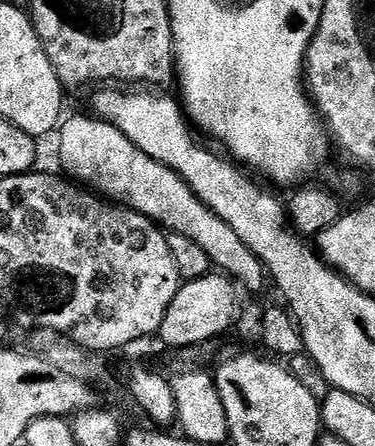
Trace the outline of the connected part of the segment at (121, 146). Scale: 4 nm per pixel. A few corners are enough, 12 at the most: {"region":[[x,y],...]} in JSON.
{"region":[[88,116],[58,129],[62,171],[196,242],[249,291],[266,269],[175,171]]}

